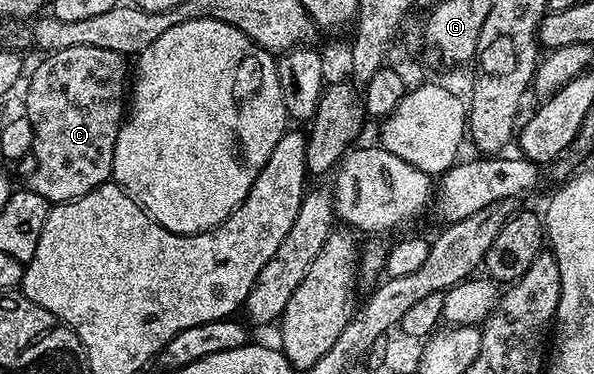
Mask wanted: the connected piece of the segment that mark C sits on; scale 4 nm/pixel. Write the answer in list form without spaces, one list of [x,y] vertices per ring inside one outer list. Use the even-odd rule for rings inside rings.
[[[70,46],[70,50],[58,50],[43,57],[44,61],[37,66],[27,77],[28,89],[24,92],[23,115],[27,116],[30,126],[34,126],[34,142],[32,143],[32,153],[38,158],[38,170],[34,170],[32,176],[27,177],[27,187],[34,194],[42,194],[49,205],[64,204],[68,200],[77,200],[80,196],[90,194],[98,186],[109,183],[112,180],[112,167],[114,166],[114,146],[120,133],[120,125],[126,119],[126,84],[124,88],[124,79],[129,79],[130,64],[125,57],[114,50],[102,50],[102,46]]]

